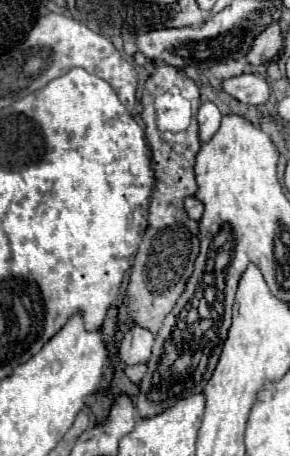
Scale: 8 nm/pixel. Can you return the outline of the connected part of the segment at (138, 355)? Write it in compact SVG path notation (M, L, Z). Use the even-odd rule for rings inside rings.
M131 323L129 329L125 331L123 339L119 341L119 357L125 365L137 365L137 363L147 363L151 347L153 347L153 333L147 329Z

